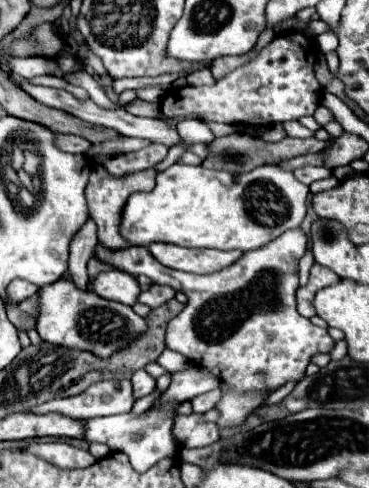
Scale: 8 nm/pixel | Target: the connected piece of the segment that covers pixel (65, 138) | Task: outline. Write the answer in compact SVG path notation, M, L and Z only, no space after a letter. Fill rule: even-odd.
M59 134L55 138L55 144L63 150L63 152L79 152L79 154L85 154L91 150L91 142L85 142L85 138L77 138L73 134Z

